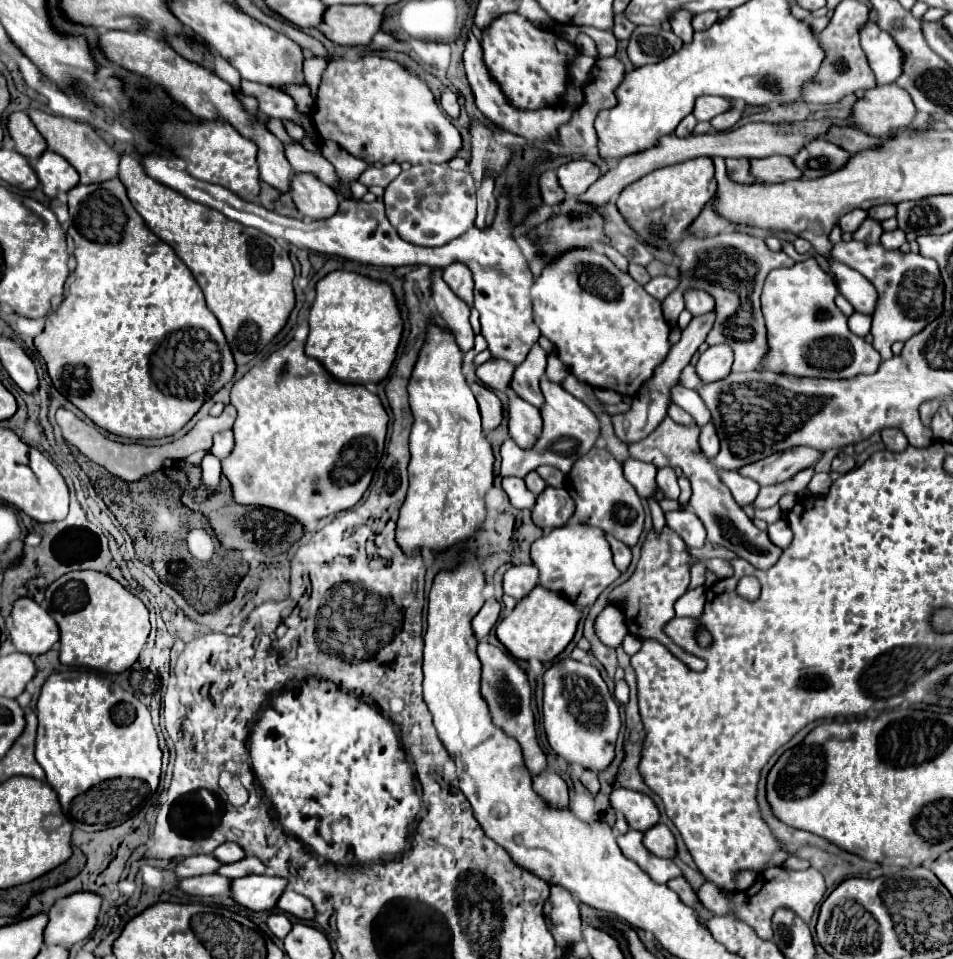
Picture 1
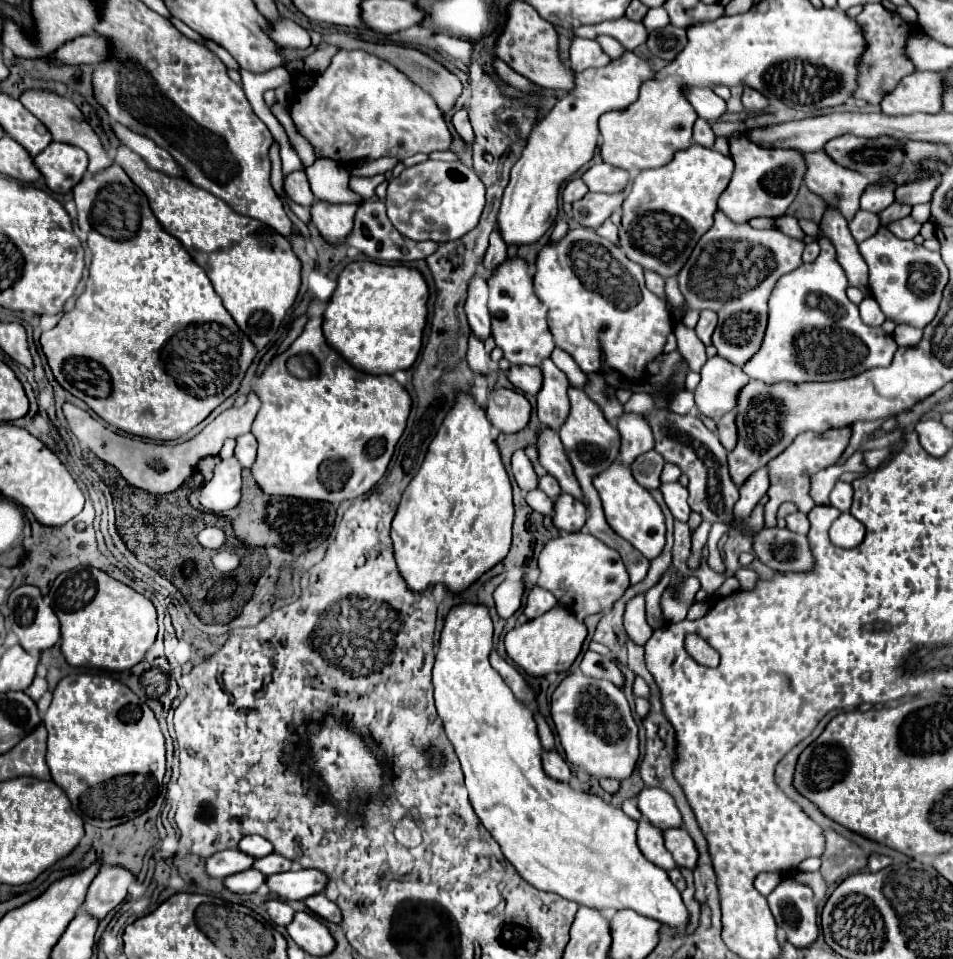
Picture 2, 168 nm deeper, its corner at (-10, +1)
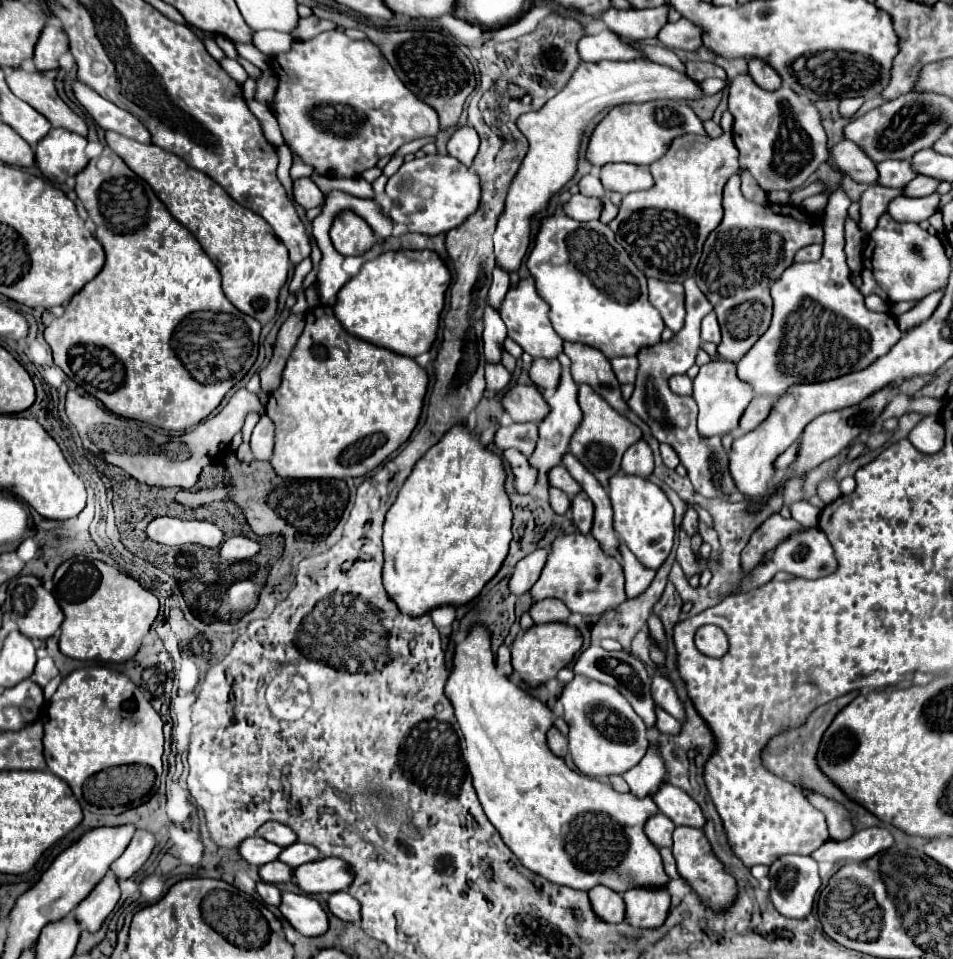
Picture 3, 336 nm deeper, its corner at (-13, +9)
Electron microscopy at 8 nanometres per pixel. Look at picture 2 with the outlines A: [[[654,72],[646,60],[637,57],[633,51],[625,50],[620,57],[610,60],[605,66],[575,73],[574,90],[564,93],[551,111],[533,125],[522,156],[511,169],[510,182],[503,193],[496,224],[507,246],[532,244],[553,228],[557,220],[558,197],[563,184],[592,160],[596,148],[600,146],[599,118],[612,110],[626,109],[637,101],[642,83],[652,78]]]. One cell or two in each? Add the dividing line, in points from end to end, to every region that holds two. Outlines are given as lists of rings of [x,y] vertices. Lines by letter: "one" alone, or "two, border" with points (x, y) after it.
A: one

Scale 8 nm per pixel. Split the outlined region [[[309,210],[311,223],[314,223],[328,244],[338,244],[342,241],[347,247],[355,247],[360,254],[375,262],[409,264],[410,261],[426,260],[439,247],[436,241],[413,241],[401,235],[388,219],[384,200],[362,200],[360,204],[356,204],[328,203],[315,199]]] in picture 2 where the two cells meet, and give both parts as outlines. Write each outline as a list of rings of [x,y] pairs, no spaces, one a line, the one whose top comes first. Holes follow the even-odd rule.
[[[315,199],[309,208],[311,223],[314,223],[328,244],[338,244],[354,226],[357,207],[356,203],[328,203]]]
[[[379,199],[362,200],[358,204],[354,217],[354,226],[344,236],[342,242],[347,247],[355,247],[360,251],[360,254],[364,254],[375,262],[391,264],[409,264],[410,261],[426,260],[439,247],[436,241],[413,241],[405,237],[405,235],[401,235],[393,227],[390,219],[388,219],[387,207],[384,200]]]

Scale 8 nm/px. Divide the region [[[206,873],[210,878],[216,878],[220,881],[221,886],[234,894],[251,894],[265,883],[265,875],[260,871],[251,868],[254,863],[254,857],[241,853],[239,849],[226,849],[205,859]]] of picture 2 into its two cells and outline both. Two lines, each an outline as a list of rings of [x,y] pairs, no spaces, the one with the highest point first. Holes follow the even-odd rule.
[[[235,848],[214,853],[205,860],[207,875],[221,881],[227,875],[235,875],[235,873],[250,869],[255,859]]]
[[[247,869],[235,875],[227,875],[224,880],[220,881],[221,886],[234,894],[251,894],[265,883],[265,875],[255,869]]]

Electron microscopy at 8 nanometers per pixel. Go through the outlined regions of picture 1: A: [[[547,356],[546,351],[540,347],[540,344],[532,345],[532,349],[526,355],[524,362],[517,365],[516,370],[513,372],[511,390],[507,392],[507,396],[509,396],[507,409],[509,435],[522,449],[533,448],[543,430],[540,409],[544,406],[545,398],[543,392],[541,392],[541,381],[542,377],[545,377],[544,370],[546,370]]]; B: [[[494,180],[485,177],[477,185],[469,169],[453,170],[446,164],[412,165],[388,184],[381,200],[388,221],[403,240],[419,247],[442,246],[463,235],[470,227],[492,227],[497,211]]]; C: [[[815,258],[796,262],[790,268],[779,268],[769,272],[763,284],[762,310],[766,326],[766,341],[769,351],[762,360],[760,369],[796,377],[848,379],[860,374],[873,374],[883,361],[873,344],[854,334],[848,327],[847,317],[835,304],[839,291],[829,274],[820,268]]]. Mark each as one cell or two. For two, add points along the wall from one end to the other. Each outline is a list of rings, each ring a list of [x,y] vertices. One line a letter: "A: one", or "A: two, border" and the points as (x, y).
A: two, border (511, 390), (525, 400), (539, 409)
B: two, border (477, 185), (475, 191), (476, 214), (473, 226)
C: one

